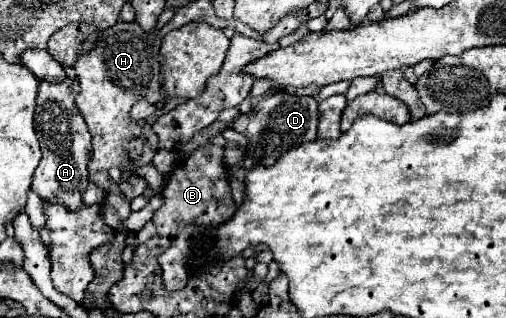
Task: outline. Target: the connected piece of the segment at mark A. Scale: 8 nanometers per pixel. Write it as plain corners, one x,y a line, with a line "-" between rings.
62,81
62,83
40,83
38,99
36,99
36,113
34,125
36,135
42,147
42,159
38,169
34,171
32,191
46,203
64,205
68,211
80,211
84,207
82,195
88,187
88,163
92,157
90,151
90,133
88,127
74,103
78,95
76,81

